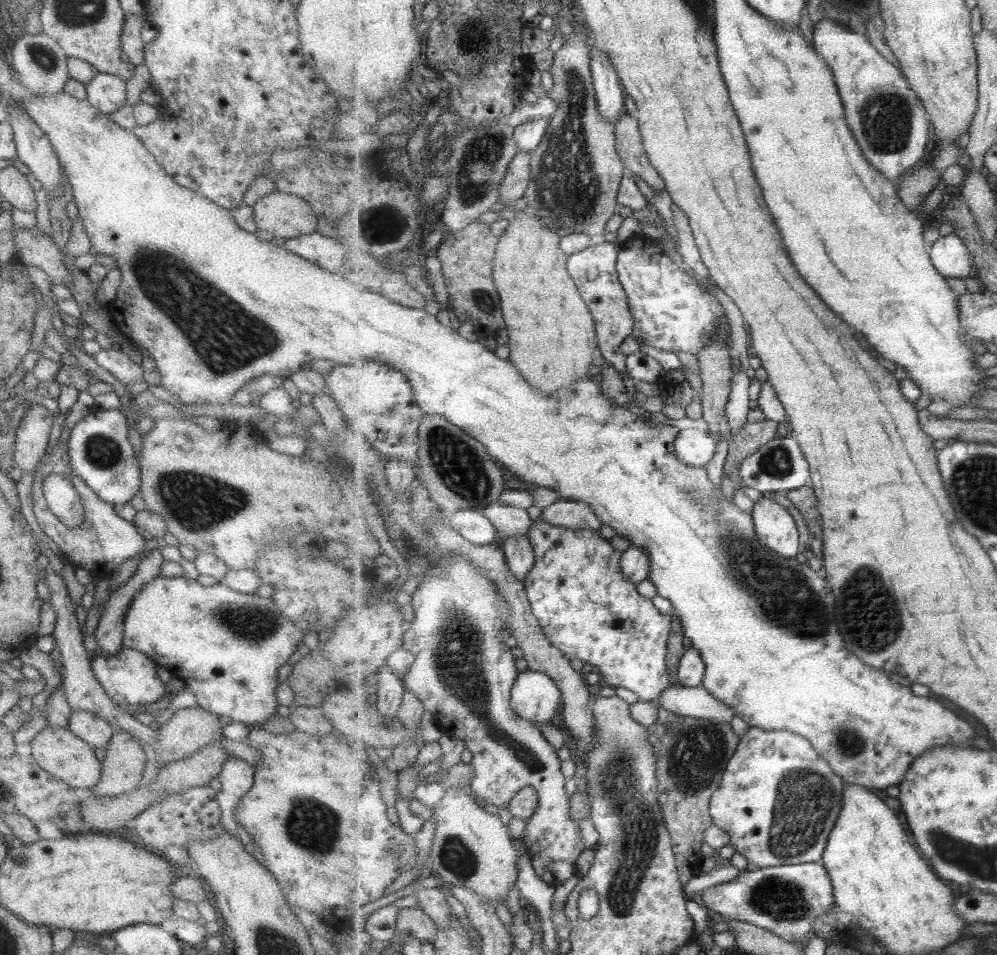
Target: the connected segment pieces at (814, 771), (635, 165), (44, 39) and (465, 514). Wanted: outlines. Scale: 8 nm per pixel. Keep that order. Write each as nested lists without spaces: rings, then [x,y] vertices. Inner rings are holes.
[[[750,727],[741,738],[741,746],[729,765],[721,790],[714,794],[711,802],[715,825],[732,836],[731,844],[736,852],[762,869],[810,861],[824,862],[830,836],[845,808],[848,784],[833,770],[828,760],[822,758],[813,742],[801,734]]]
[[[625,113],[616,123],[618,137],[618,152],[622,155],[629,172],[640,176],[657,194],[667,190],[666,179],[653,165],[644,144],[641,122]]]
[[[26,32],[13,41],[8,51],[17,80],[22,82],[34,96],[46,96],[46,94],[58,94],[64,91],[66,81],[69,80],[67,70],[69,56],[66,56],[66,52],[54,38],[50,38],[44,32],[37,35]]]
[[[460,510],[460,512],[450,515],[450,520],[451,527],[473,544],[481,546],[494,544],[496,536],[499,534],[496,525],[478,510]]]

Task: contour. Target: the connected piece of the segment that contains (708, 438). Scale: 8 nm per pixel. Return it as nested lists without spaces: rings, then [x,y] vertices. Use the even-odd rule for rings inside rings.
[[[685,428],[678,437],[678,458],[690,466],[707,467],[714,456],[718,440],[711,434],[710,430]]]

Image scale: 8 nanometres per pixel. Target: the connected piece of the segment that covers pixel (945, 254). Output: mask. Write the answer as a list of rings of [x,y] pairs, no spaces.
[[[958,235],[944,236],[930,249],[935,266],[946,278],[977,277],[973,251]]]

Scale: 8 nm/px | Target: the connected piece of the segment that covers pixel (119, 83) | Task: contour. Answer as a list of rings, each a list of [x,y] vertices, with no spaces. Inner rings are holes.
[[[99,71],[85,84],[87,101],[103,114],[110,115],[126,103],[126,80]]]

